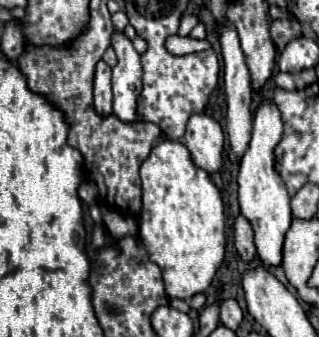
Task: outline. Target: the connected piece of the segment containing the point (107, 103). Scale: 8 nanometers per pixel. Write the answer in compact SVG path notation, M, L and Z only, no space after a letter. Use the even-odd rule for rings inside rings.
M99 60L95 66L95 110L99 114L111 114L111 68Z

